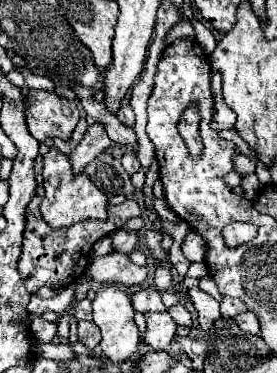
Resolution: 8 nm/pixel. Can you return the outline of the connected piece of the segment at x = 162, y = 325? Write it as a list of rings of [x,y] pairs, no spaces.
[[[149,312],[145,314],[145,318],[147,318],[147,330],[143,342],[155,352],[167,350],[177,330],[173,318],[167,312]]]

